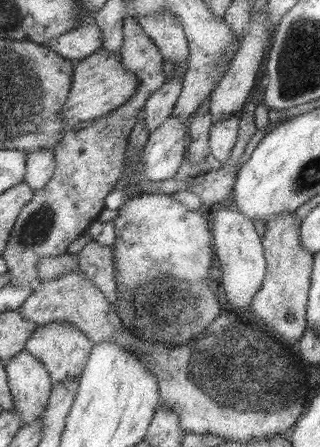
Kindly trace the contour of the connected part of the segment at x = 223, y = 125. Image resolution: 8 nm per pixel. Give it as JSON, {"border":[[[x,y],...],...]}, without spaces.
{"border":[[[241,113],[227,115],[209,127],[209,153],[217,161],[227,161],[236,141]]]}

